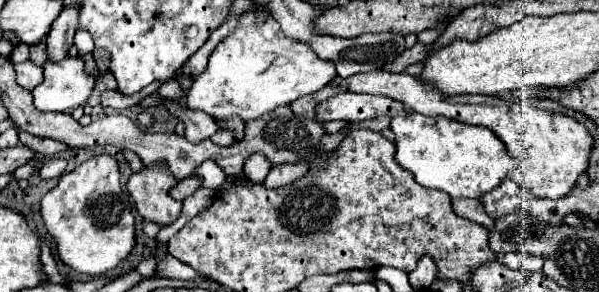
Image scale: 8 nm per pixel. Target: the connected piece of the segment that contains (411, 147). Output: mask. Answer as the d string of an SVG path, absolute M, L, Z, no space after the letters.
M412 111L404 117L394 117L390 129L396 135L396 161L408 169L420 185L440 189L450 197L478 197L488 193L516 167L504 143L488 127L464 125L442 115L426 117Z

